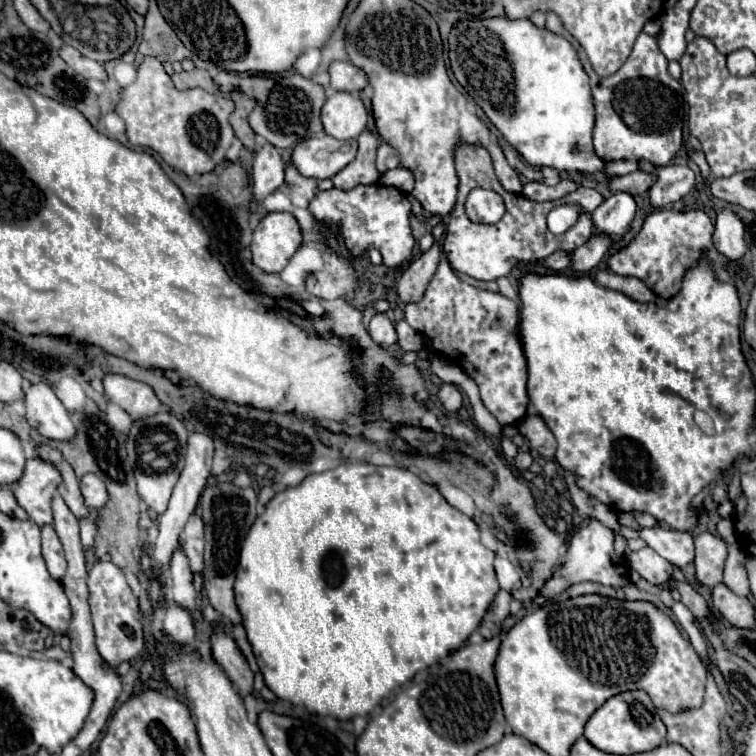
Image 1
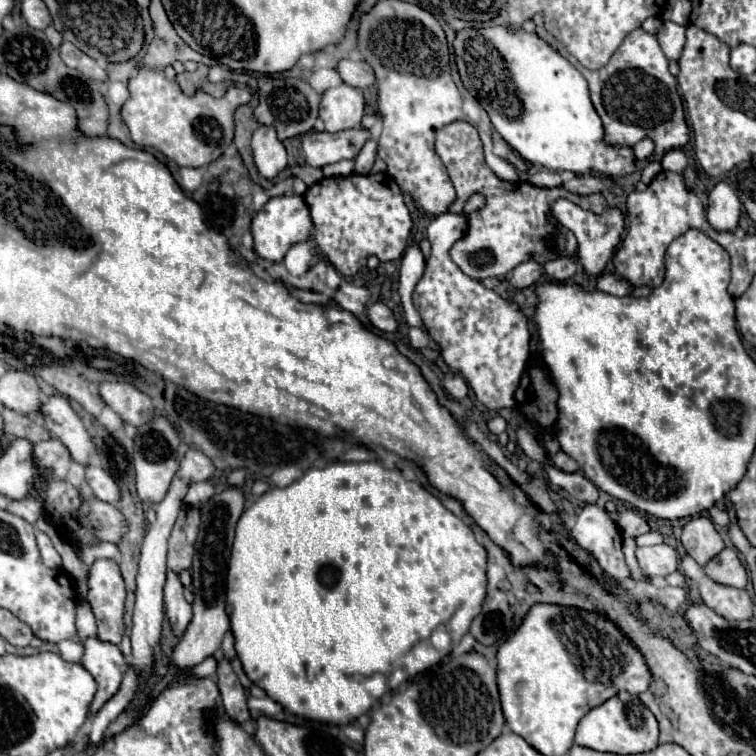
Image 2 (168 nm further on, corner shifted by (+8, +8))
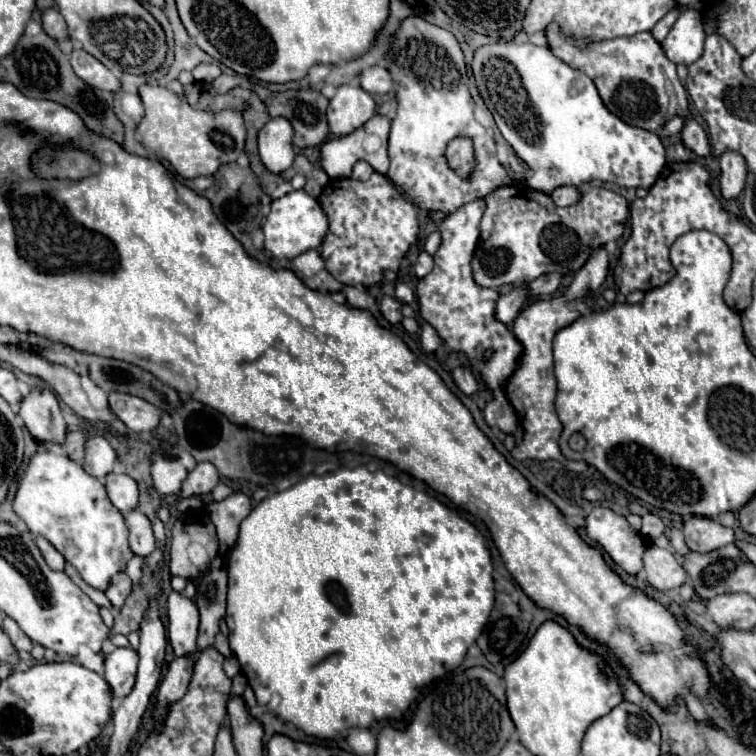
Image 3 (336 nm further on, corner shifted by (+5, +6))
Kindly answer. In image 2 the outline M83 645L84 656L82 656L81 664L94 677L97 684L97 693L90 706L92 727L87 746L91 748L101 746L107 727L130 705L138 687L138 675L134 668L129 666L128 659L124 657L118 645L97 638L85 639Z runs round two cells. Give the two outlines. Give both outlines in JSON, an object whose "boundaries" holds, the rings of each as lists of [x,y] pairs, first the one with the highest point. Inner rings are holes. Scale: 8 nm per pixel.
{"boundaries":[[[[89,638],[83,641],[83,645],[84,656],[81,664],[94,677],[97,684],[97,693],[90,706],[93,715],[119,691],[124,674],[129,669],[129,662],[119,646],[109,641]]],[[[129,666],[127,673],[124,674],[119,691],[97,713],[90,715],[92,727],[88,735],[88,748],[101,746],[107,727],[122,712],[125,712],[125,709],[127,709],[133,697],[135,697],[137,687],[138,675],[136,675],[134,668]]]]}

